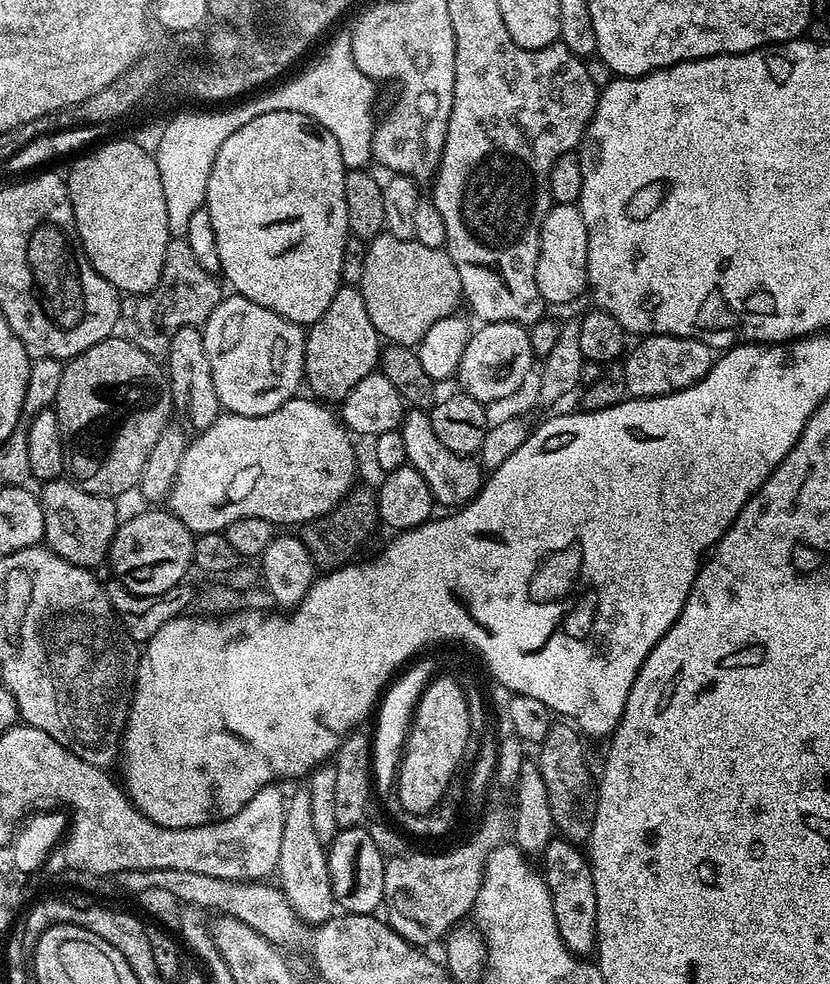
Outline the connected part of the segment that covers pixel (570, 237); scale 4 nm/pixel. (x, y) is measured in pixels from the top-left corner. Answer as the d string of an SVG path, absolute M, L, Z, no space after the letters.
M553 203L546 218L542 218L536 281L542 298L549 305L568 304L585 295L588 287L588 239L586 222L582 222L582 214L576 204Z

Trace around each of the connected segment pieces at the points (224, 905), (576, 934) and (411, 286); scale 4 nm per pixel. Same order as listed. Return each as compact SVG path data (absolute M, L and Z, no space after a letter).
M191 872L184 876L184 899L179 903L184 906L194 904L198 908L213 908L213 913L238 918L246 922L250 930L258 930L262 938L288 950L291 944L296 944L303 938L306 925L290 906L284 892L275 883L270 883L272 882L233 882Z
M554 838L549 842L542 854L543 860L542 875L552 895L554 918L558 922L558 932L562 934L562 942L577 957L587 957L589 955L587 952L591 953L596 947L596 891L594 890L591 863L587 855L577 845L563 838Z
M386 230L367 241L358 287L376 333L388 344L405 346L419 345L434 322L459 309L456 307L462 304L464 295L458 266L454 266L447 250L422 246L415 238L394 238Z

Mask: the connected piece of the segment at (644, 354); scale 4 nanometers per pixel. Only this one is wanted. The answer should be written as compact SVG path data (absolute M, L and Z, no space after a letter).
M646 336L637 344L640 345L622 360L626 390L632 398L665 396L686 390L706 378L714 363L714 349L692 336Z

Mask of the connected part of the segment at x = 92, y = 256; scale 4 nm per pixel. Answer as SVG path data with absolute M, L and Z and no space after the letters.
M132 138L103 144L88 150L93 152L85 151L80 157L85 156L74 161L72 169L66 172L76 233L86 258L99 276L106 278L106 282L114 285L121 294L140 296L158 286L162 262L166 258L166 246L170 239L166 222L166 198L162 195L162 178L158 174L155 155L142 150Z

